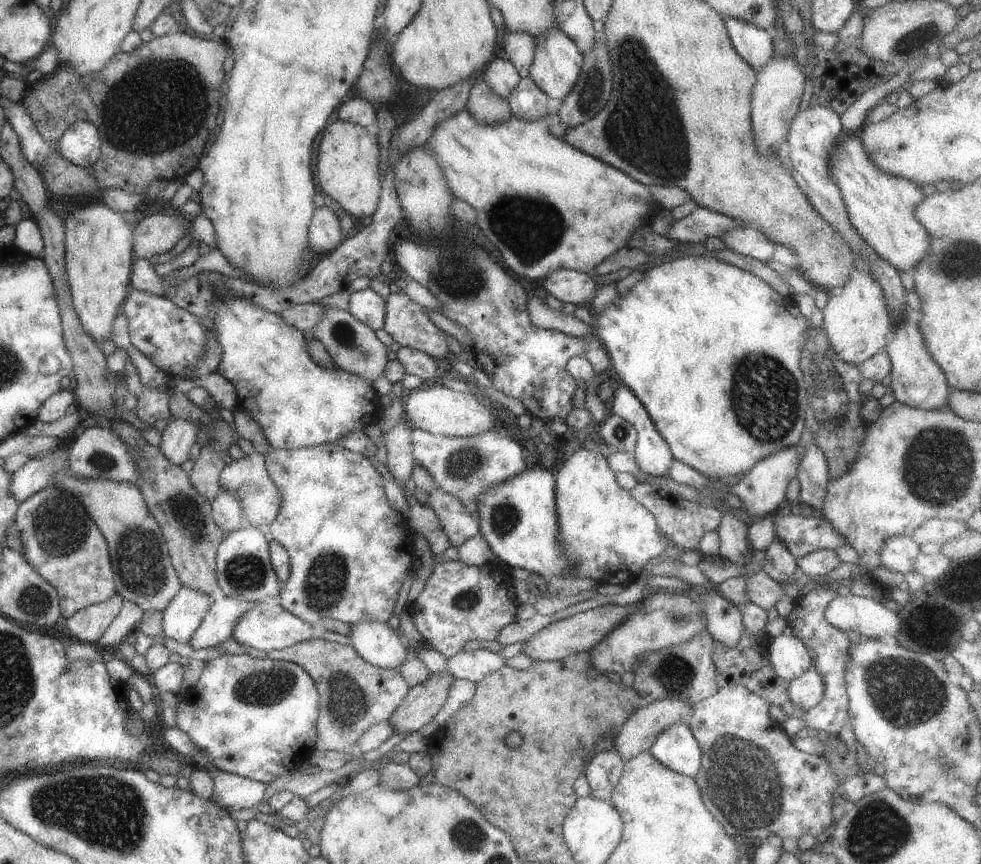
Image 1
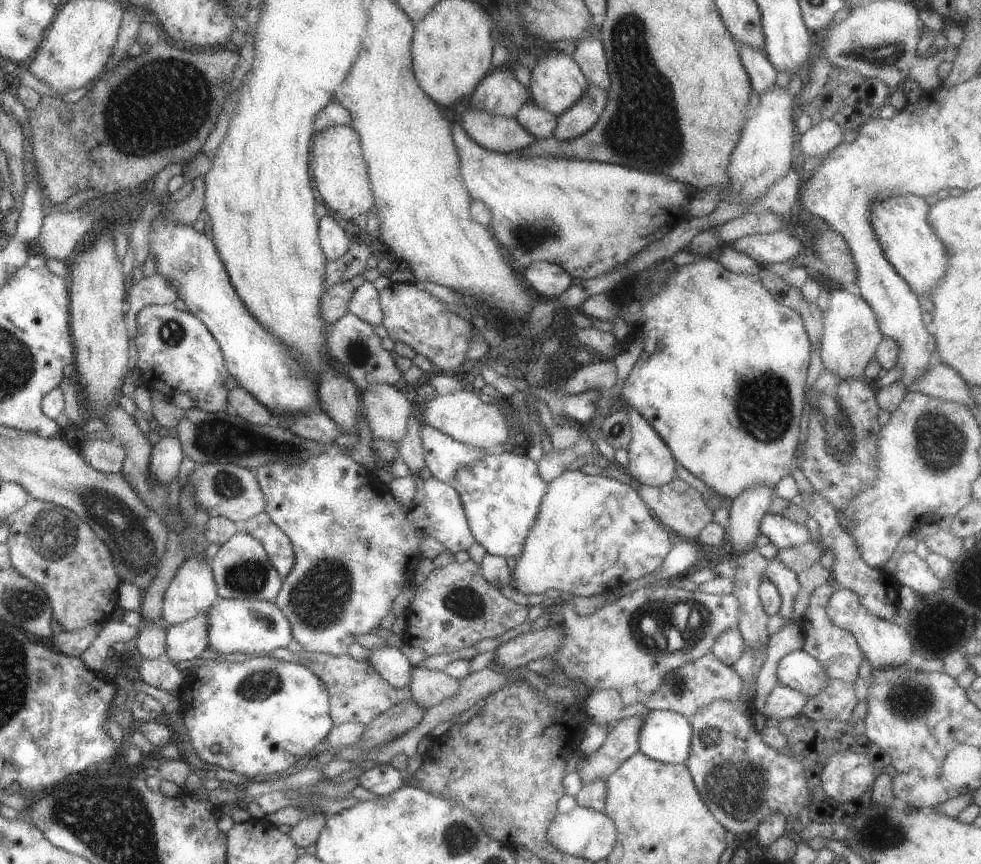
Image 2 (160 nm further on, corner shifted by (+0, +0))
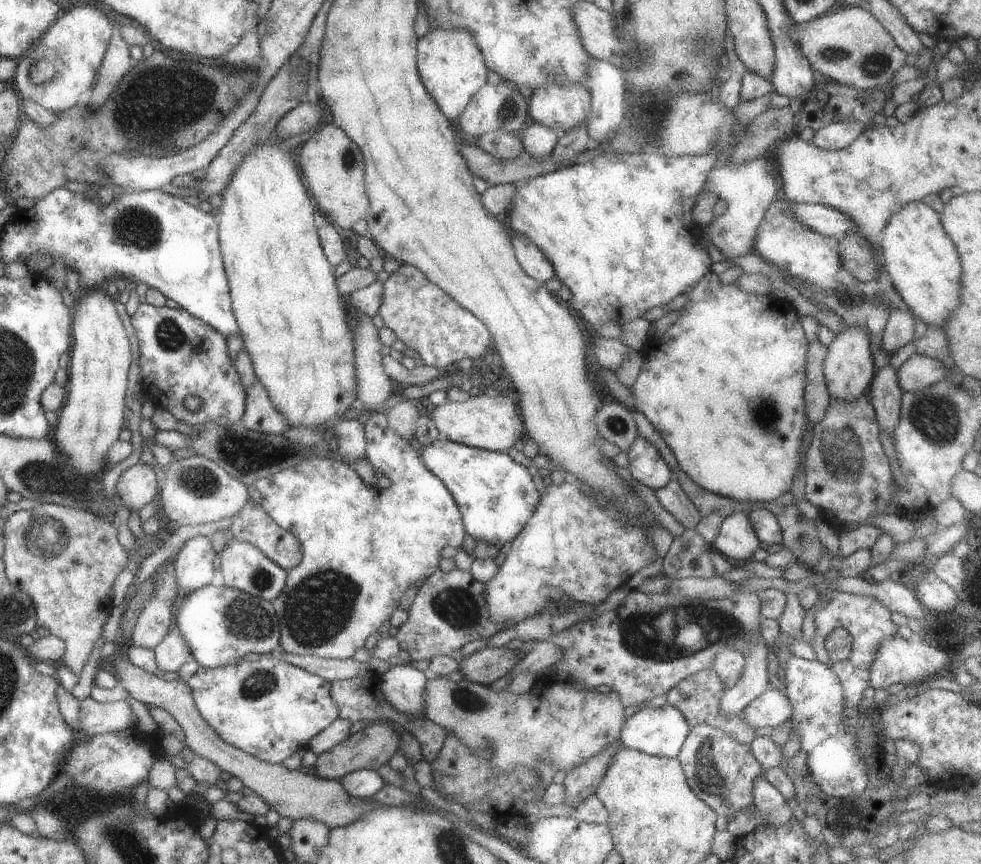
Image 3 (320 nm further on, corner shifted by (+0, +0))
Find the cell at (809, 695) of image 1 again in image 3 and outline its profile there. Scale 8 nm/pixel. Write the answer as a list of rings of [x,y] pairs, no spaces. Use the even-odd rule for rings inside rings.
[[[766,689],[751,700],[737,716],[751,731],[760,727],[777,727],[790,717],[787,698],[777,689]]]

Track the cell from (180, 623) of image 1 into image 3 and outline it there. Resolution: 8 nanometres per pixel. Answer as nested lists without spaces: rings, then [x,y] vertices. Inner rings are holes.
[[[193,536],[181,546],[171,561],[178,600],[211,582],[216,555],[207,536]]]

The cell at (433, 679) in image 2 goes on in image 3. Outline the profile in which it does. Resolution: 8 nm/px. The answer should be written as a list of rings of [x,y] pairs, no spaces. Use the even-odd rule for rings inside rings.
[[[554,666],[550,669],[551,672],[545,676],[537,676],[534,688],[523,694],[491,690],[489,685],[479,685],[469,680],[453,682],[428,675],[423,688],[421,714],[446,732],[455,734],[455,738],[459,738],[459,742],[465,744],[469,750],[487,750],[487,768],[493,774],[509,774],[517,766],[536,770],[539,760],[549,762],[555,771],[569,773],[571,768],[605,750],[619,739],[624,724],[624,708],[615,692],[595,692],[595,689],[585,688],[583,682],[569,680],[567,672],[557,670]]]

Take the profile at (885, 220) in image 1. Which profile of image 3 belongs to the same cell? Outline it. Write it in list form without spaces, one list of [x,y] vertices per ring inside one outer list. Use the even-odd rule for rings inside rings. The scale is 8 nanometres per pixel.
[[[914,201],[893,212],[878,236],[879,263],[907,310],[925,325],[941,327],[949,312],[959,304],[959,258],[951,240],[943,232],[937,212]]]

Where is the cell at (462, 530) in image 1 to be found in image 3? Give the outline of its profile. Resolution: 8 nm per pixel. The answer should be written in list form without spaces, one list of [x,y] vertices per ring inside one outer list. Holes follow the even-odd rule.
[[[371,414],[367,418],[365,426],[385,426],[385,446],[395,446],[395,464],[405,464],[405,474],[397,474],[385,490],[378,488],[366,488],[354,472],[354,470],[345,463],[334,461],[333,459],[326,458],[307,458],[297,466],[291,466],[279,470],[278,472],[267,474],[263,478],[259,478],[249,484],[247,492],[249,492],[249,499],[254,504],[257,504],[267,517],[282,530],[289,532],[295,536],[295,540],[299,542],[299,550],[301,550],[301,559],[299,563],[291,570],[286,572],[286,580],[283,590],[275,596],[271,602],[275,616],[277,616],[280,625],[280,638],[279,646],[285,652],[291,652],[299,655],[314,655],[325,659],[347,659],[350,658],[355,650],[364,646],[365,639],[388,619],[392,612],[399,606],[399,600],[403,593],[412,586],[418,586],[424,581],[429,574],[432,574],[438,567],[440,560],[440,550],[444,547],[460,547],[463,538],[466,536],[461,518],[458,512],[458,507],[455,505],[451,494],[448,493],[447,488],[443,482],[439,481],[423,464],[421,463],[420,456],[413,450],[408,442],[401,440],[393,430],[387,427],[386,414]]]

